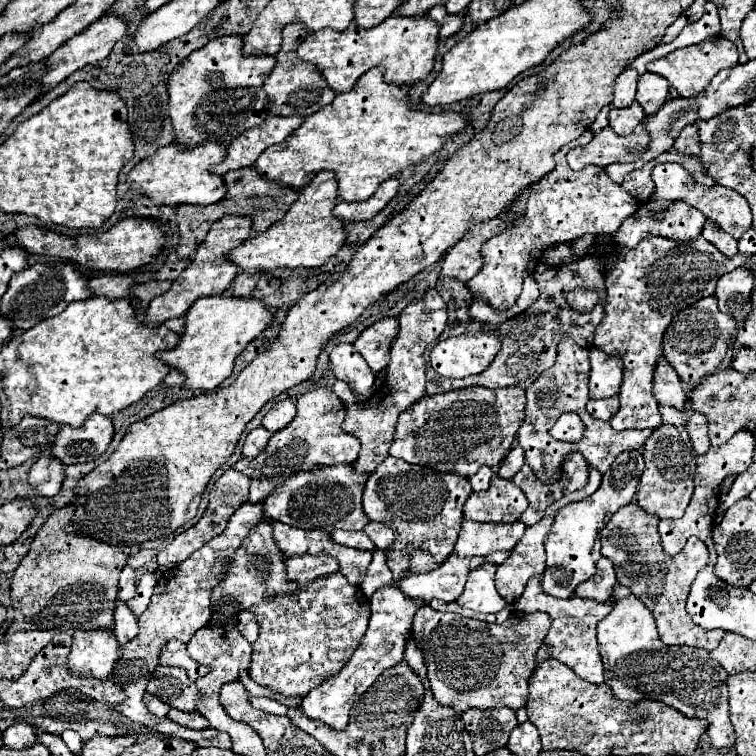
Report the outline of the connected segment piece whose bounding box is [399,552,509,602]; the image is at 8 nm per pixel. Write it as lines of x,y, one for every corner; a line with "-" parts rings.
455,552
441,564
441,568
425,572
425,574
409,574
399,582
401,590
409,598
421,598
425,602
437,598
437,600
457,600
461,596
465,578
469,568
475,568
477,564
483,562
493,562
501,564
509,552
491,552
489,556
471,556
471,558
461,558

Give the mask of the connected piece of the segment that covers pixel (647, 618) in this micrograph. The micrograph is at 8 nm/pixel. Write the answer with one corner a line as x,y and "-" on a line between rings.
635,596
617,600
609,616
597,624
597,640
603,658
605,684
617,698
631,702
645,698
665,702
689,718
705,718
713,724
713,730
707,732
715,748
729,748
735,744
725,688
729,674
709,656
707,650
663,644
655,620
641,600

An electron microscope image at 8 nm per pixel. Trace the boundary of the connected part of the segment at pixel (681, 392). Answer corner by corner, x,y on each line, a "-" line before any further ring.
661,358
657,362
657,372
653,376
653,394
659,404
673,406
677,410
685,410
685,404
687,404
685,386
679,380
673,366
665,358

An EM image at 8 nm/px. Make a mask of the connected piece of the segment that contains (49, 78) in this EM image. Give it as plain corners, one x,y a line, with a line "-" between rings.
105,14
101,16
97,22
93,22
89,28
85,28
81,34
73,36
71,40
67,40
63,46
59,46
51,56
49,56
49,72
45,76
45,84
43,84
43,92
53,88
55,84
59,84
61,80
65,80
67,76
71,76
75,70
87,66
87,64
97,64
101,60
105,60
113,46
119,40
127,38
127,20
123,16
117,14

